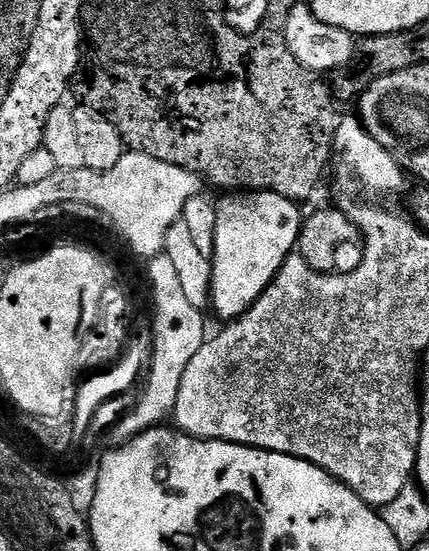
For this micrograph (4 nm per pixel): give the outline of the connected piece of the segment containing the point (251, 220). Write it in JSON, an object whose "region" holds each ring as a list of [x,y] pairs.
{"region":[[[244,190],[238,191],[236,194],[225,194],[222,200],[217,204],[217,217],[215,218],[215,246],[213,247],[213,298],[211,301],[212,311],[217,311],[222,316],[222,321],[228,322],[242,316],[253,303],[260,298],[263,290],[267,290],[267,286],[275,278],[275,274],[283,266],[283,262],[297,247],[297,238],[301,235],[301,225],[303,223],[303,212],[300,212],[298,205],[292,200],[283,198],[274,192],[247,192]]]}

